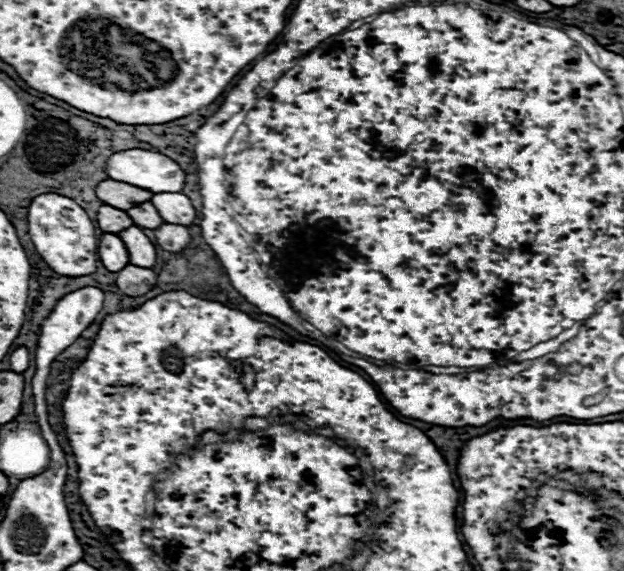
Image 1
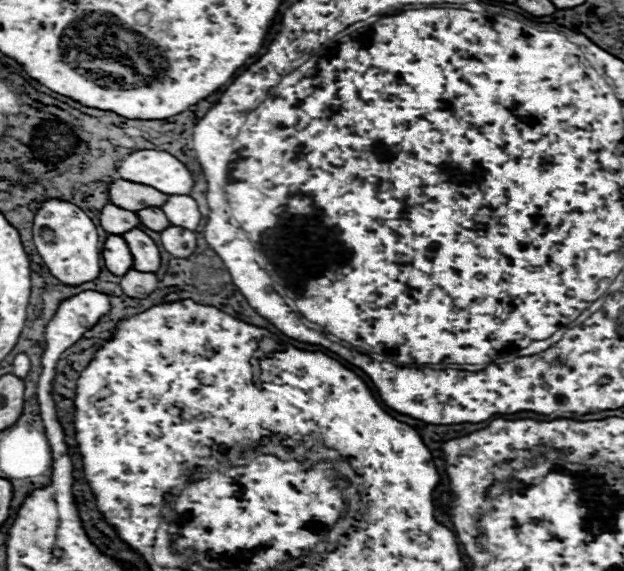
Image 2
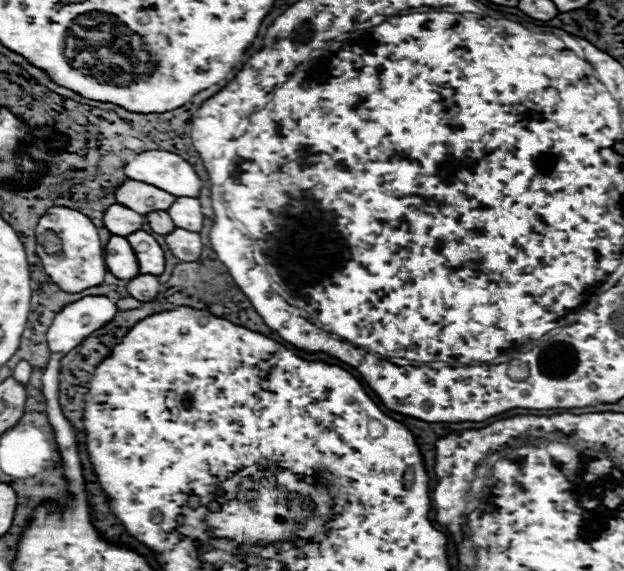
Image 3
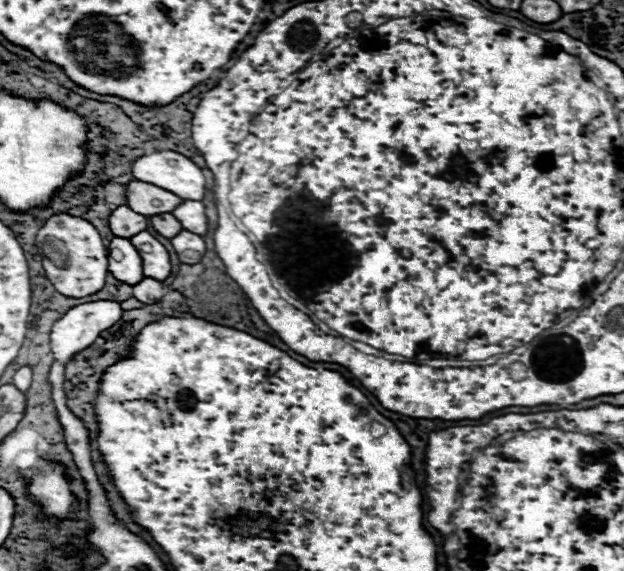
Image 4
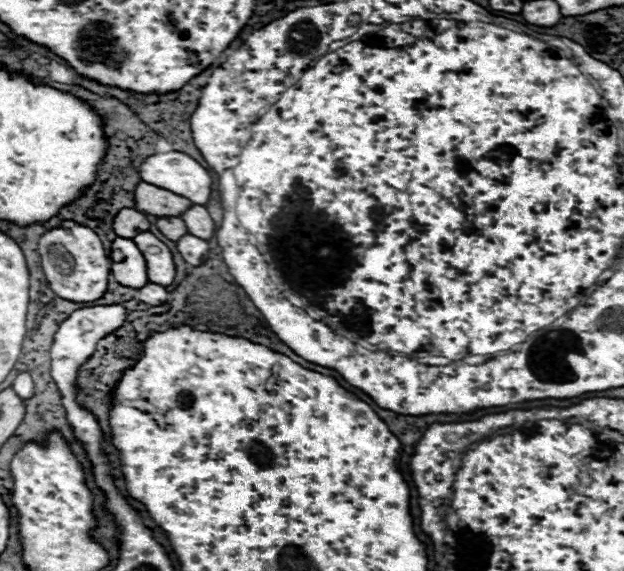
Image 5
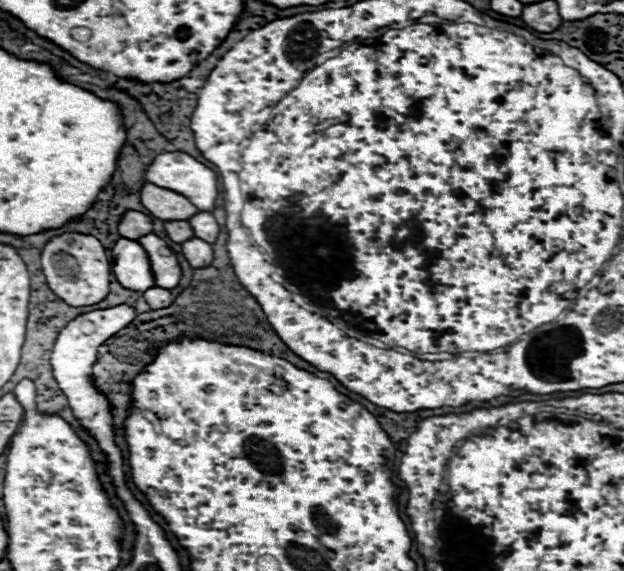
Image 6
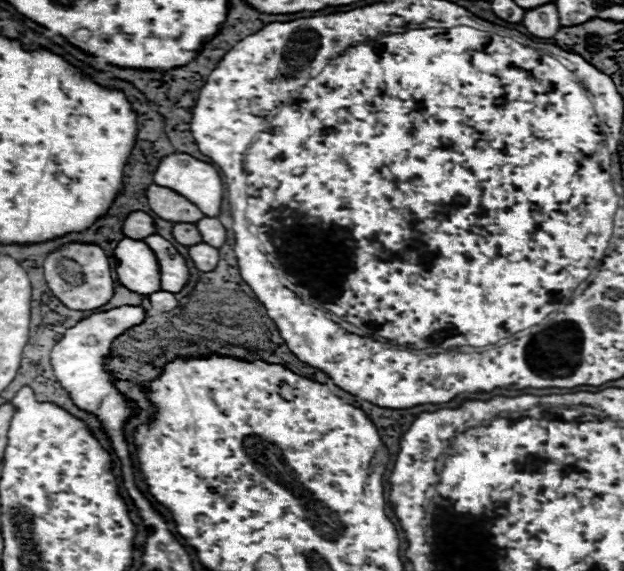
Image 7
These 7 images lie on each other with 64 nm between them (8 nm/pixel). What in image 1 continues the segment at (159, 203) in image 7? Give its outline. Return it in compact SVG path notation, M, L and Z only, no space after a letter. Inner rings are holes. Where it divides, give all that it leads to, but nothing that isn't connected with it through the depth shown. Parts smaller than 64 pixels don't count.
M104 180L102 184L98 184L96 192L104 204L120 210L128 210L142 202L150 202L150 198L154 196L152 192L142 190L138 186L128 186L126 182L114 182L114 180Z

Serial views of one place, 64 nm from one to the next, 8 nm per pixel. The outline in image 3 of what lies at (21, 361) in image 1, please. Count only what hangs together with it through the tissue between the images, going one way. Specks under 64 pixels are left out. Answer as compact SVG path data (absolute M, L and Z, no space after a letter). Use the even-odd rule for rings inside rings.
M20 362L16 368L14 368L14 380L18 380L20 384L28 384L30 380L30 374L32 374L32 366L28 362Z

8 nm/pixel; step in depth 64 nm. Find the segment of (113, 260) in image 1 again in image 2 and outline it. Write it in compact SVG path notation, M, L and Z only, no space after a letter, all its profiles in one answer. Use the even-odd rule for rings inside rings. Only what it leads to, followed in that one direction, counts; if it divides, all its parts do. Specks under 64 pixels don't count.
M110 234L106 238L104 248L102 248L102 260L104 260L106 268L116 276L124 276L126 272L130 272L134 268L134 258L130 254L126 240L116 234Z

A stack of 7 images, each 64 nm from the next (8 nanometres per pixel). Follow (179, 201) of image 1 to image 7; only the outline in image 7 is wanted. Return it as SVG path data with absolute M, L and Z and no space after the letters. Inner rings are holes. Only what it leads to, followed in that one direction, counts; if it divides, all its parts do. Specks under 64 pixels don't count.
M206 216L196 226L198 226L198 232L202 234L202 238L204 238L206 244L210 244L214 248L220 248L226 242L226 228L222 226L222 222L218 218Z

